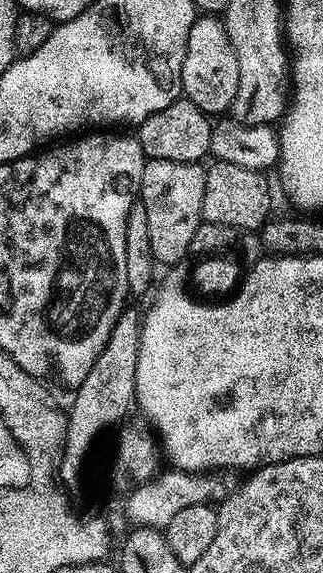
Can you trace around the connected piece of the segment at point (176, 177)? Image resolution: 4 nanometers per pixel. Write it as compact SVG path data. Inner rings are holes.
M156 158L144 161L139 198L145 204L149 219L149 244L153 244L156 263L179 264L184 261L183 257L191 254L193 232L197 232L203 221L206 175L206 169L197 162Z

